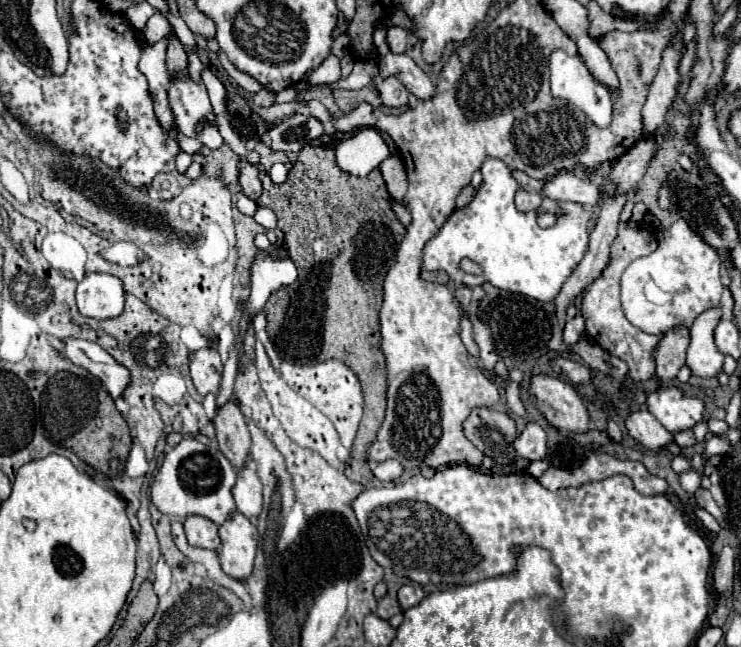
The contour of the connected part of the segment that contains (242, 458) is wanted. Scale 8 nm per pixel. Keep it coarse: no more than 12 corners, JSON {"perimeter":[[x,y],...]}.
{"perimeter":[[241,408],[217,412],[219,448],[235,468],[247,464],[251,434]]}

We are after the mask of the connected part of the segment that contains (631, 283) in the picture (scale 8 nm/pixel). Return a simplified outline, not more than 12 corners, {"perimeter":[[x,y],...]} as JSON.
{"perimeter":[[679,218],[621,278],[627,320],[667,332],[717,306],[721,256]]}

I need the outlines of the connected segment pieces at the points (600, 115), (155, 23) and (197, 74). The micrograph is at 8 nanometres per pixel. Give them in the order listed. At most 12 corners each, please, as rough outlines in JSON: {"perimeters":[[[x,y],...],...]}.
{"perimeters":[[[549,56],[551,96],[577,106],[599,128],[611,96],[581,56]],[[153,14],[143,28],[151,44],[171,32],[171,24],[163,14]],[[189,52],[189,76],[193,80],[201,78],[201,64],[195,52]]]}

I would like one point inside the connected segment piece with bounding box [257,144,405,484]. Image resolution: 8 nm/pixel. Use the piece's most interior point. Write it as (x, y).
(337, 231)

